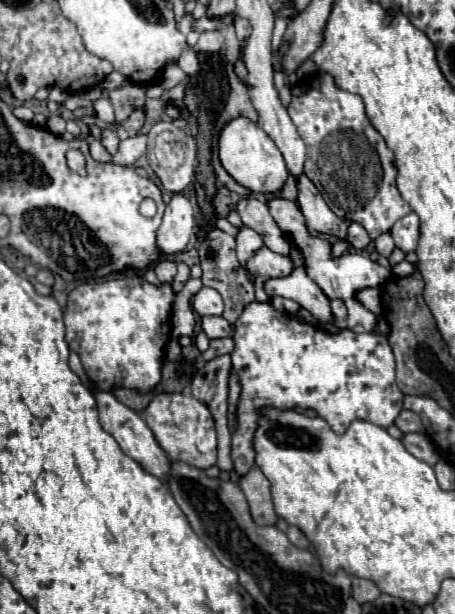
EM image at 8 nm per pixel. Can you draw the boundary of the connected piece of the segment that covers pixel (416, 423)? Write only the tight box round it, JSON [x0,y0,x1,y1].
[395,409,421,433]

